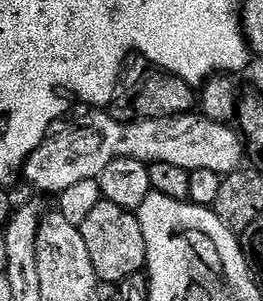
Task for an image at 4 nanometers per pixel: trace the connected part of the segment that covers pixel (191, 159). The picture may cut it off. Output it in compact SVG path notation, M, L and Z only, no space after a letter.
M108 111L89 113L92 114L82 118L77 125L45 137L23 162L22 177L34 188L59 195L66 187L82 183L82 179L98 179L115 157L133 157L145 163L174 163L189 171L202 168L221 175L241 168L246 161L246 146L231 124L211 121L195 112L145 121L119 121Z

